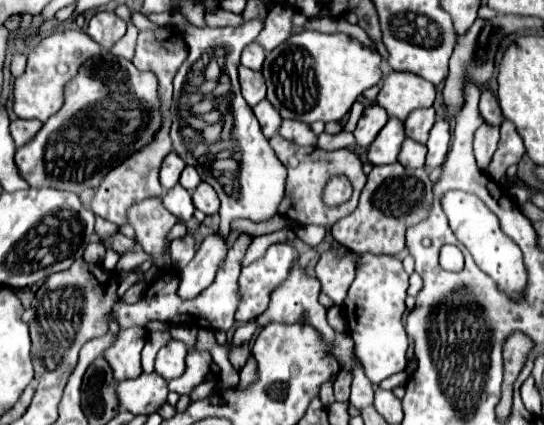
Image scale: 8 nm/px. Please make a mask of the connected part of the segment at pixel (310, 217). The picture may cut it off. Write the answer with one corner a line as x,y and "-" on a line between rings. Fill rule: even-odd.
274,135
270,139
272,149
276,151
278,159
288,167
288,185
286,185
286,197
280,205
280,215
298,223
298,225
322,225
322,227
332,227
338,219
350,215
356,205
360,191
366,183
366,175
362,171
362,161
350,151
350,149
338,149
338,151
324,151
320,147
300,147
292,141
286,141
280,135
-
334,175
344,175
352,183
352,197
344,205
338,207
328,207
322,201
322,191
324,185
330,181

